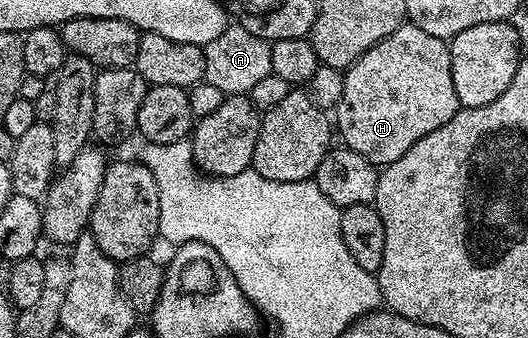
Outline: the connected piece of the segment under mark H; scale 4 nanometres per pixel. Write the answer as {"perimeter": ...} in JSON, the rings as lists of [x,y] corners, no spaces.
{"perimeter":[[[405,21],[390,37],[378,41],[362,57],[358,57],[351,67],[344,71],[342,97],[334,108],[334,127],[342,138],[343,146],[354,153],[366,157],[374,165],[387,165],[398,161],[414,141],[434,133],[454,113],[461,108],[458,93],[454,93],[454,73],[452,72],[452,49],[445,40],[426,33]]]}

